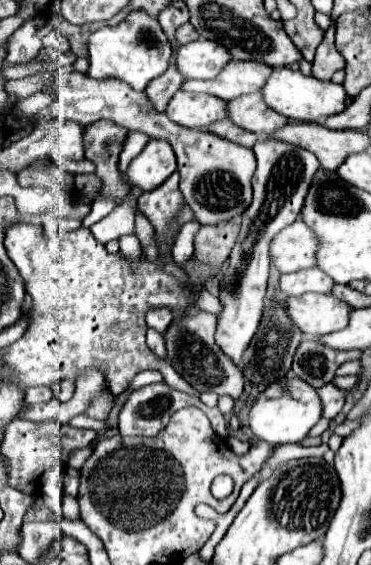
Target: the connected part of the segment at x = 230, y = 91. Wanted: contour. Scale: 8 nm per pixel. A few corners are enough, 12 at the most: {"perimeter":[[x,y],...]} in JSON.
{"perimeter":[[230,61],[210,81],[190,79],[182,89],[224,101],[260,91],[272,67]]}

